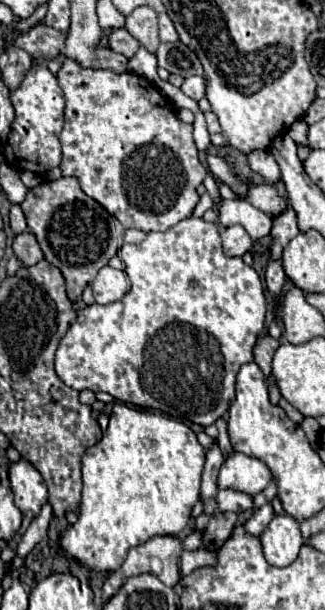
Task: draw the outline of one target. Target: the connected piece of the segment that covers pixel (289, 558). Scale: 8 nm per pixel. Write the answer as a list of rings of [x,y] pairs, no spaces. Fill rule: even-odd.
[[[276,515],[260,535],[260,543],[270,565],[286,567],[298,557],[304,539],[300,535],[300,525],[296,519],[290,515]]]

